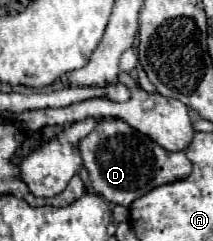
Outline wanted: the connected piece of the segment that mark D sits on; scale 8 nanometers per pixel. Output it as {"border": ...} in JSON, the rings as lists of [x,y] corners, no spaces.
{"border":[[[101,118],[97,128],[79,142],[79,152],[95,192],[101,194],[107,202],[121,206],[129,206],[149,190],[185,178],[193,170],[193,164],[185,152],[163,150],[151,138],[139,134],[119,118]]]}

